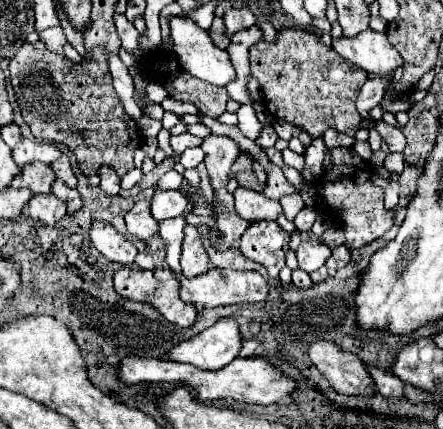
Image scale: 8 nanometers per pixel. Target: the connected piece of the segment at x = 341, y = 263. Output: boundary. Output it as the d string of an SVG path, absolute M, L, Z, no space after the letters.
M338 246L338 248L334 248L334 250L332 250L332 256L328 258L326 266L328 266L330 274L334 274L336 270L344 268L348 262L350 262L350 250L348 250L346 246Z

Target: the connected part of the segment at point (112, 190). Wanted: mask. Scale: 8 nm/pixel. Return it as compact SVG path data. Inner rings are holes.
M102 166L98 170L98 176L100 176L100 188L108 196L118 196L118 192L120 192L120 178L118 178L118 174L110 166Z

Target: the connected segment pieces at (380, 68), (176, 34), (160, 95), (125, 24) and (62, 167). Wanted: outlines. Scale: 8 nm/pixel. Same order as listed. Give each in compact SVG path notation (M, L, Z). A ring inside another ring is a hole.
M366 30L354 38L342 36L332 40L332 48L352 64L364 68L370 76L392 76L404 60L388 42L384 32Z
M180 16L170 18L170 36L174 40L174 52L178 54L180 64L188 74L192 74L208 84L214 84L214 86L226 86L226 84L230 84L230 80L234 80L234 66L230 64L228 52L214 46L208 32L202 30L196 22L192 22L188 18L180 18Z
M150 81L146 87L146 92L150 98L155 103L161 103L166 97L168 97L168 92L164 89L162 84Z
M116 14L116 16L114 16L114 22L116 22L118 36L120 36L120 40L122 40L122 46L124 46L128 52L134 52L136 60L140 62L142 54L140 54L138 44L136 44L136 42L138 42L138 30L134 28L134 24L132 24L132 22L128 22L128 20L126 20L126 16L124 16L124 14Z
M62 156L62 158L58 158L56 162L52 162L52 170L54 170L56 178L60 178L60 180L64 180L68 186L76 188L76 176L74 176L74 172L72 172L72 168L70 168L68 156Z

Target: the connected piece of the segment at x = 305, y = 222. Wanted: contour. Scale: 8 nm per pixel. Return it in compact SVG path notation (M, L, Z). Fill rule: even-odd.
M302 208L300 214L296 216L294 224L296 224L296 228L298 228L300 232L308 232L308 230L312 228L314 220L316 220L316 212L314 212L314 208Z

